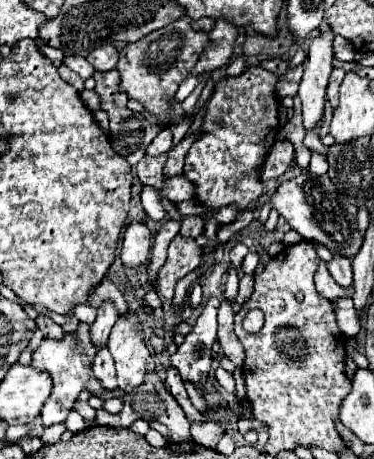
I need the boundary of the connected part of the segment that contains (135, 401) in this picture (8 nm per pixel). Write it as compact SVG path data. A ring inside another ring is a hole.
M150 373L150 377L146 377L146 381L134 389L132 393L128 393L124 397L124 409L122 413L108 413L106 409L98 409L96 411L96 421L92 425L110 425L110 427L130 427L136 419L146 419L146 421L160 421L168 427L170 433L170 441L172 443L182 443L182 441L192 441L190 437L190 421L186 419L182 407L176 403L176 399L170 395L170 391L164 387L162 379L156 373Z

